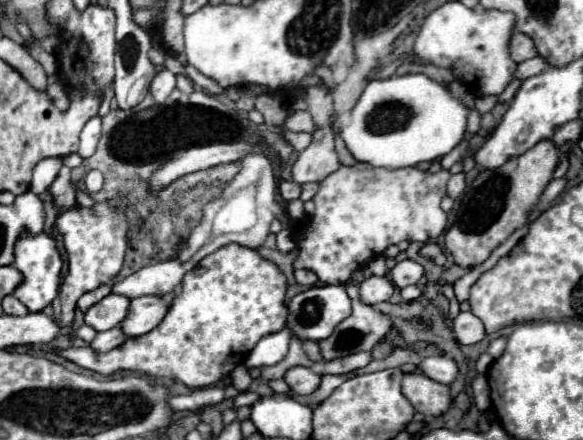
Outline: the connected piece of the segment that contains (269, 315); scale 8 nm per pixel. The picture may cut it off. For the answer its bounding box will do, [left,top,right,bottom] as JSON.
[56,244,288,388]

